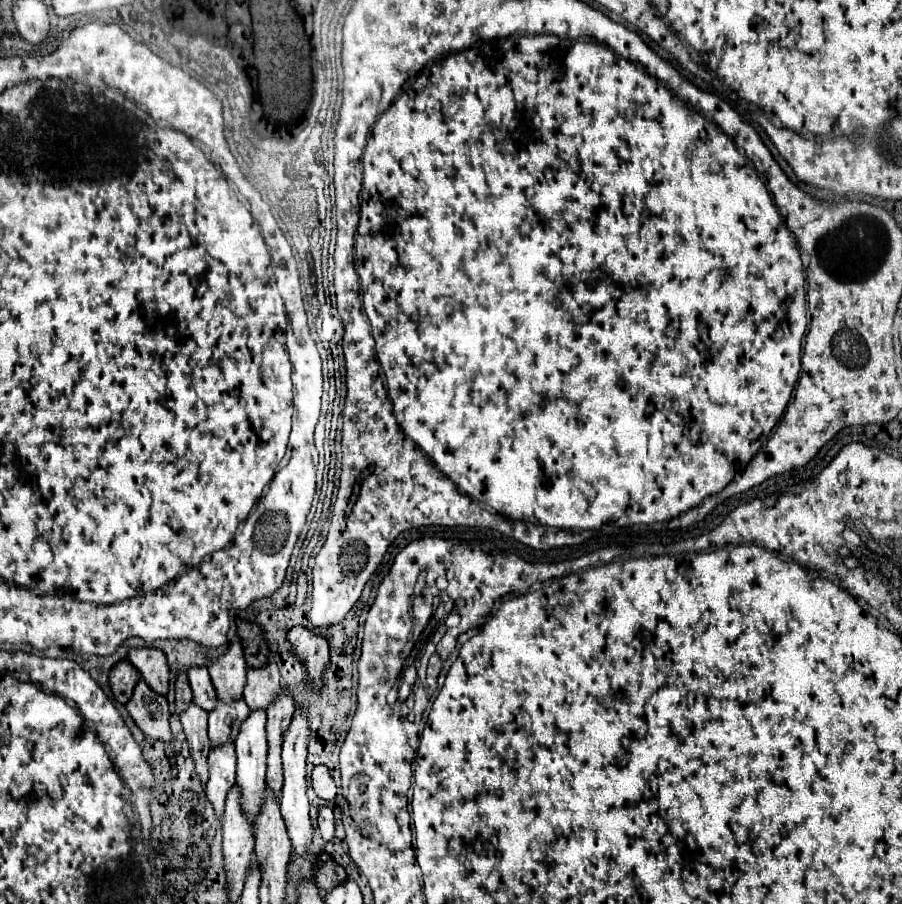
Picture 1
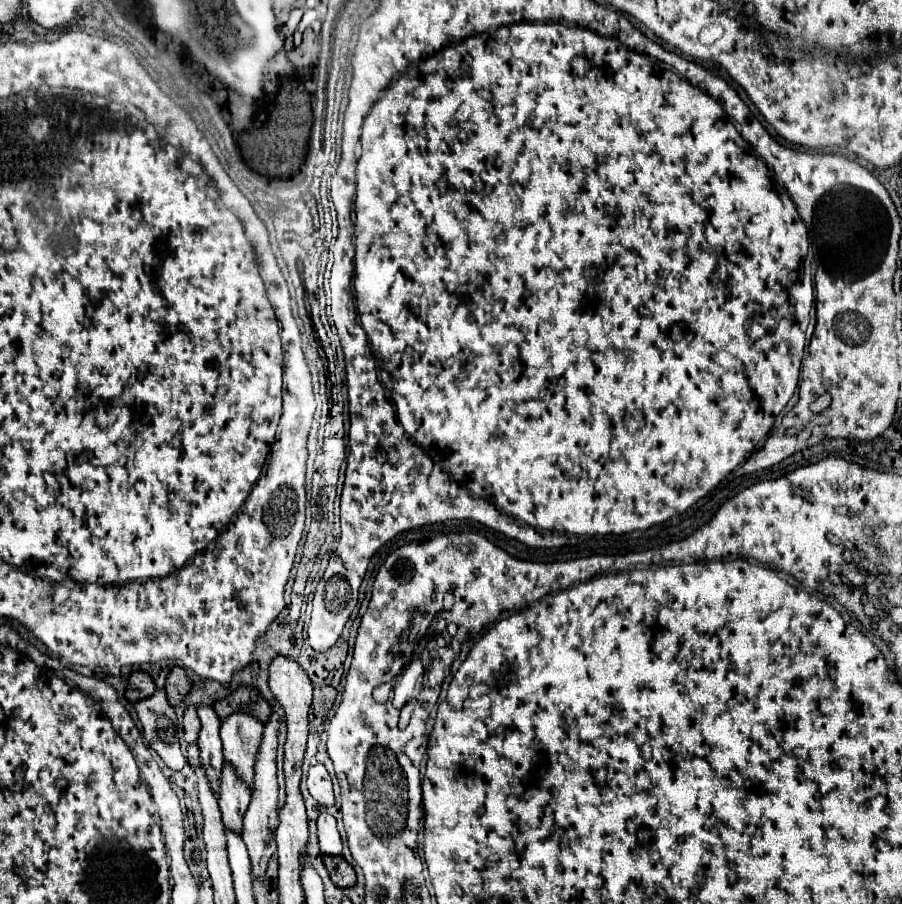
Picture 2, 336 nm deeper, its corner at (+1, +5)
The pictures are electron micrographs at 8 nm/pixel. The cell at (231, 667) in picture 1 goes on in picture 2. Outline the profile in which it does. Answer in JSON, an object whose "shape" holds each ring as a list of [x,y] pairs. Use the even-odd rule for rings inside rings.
{"shape":[[[233,713],[221,721],[221,741],[225,759],[235,765],[237,773],[253,785],[253,761],[261,741],[263,723],[245,713]]]}

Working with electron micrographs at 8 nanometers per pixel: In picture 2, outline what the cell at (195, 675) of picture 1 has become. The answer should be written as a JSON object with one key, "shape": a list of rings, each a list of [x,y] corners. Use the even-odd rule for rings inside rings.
{"shape":[[[199,705],[197,715],[201,719],[201,733],[199,733],[199,749],[201,749],[201,765],[207,771],[207,777],[211,781],[211,789],[215,795],[219,793],[219,781],[221,781],[221,765],[223,765],[223,751],[221,751],[221,739],[219,739],[219,717],[209,705]]]}

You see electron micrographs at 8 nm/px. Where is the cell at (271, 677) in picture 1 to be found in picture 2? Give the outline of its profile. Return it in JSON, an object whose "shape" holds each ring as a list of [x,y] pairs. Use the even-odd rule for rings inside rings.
{"shape":[[[273,713],[271,719],[267,719],[265,729],[263,729],[263,737],[261,737],[261,745],[257,749],[257,757],[255,757],[255,779],[253,779],[253,797],[249,803],[249,809],[243,817],[243,841],[249,849],[249,857],[251,857],[251,865],[253,865],[253,875],[261,877],[267,869],[267,863],[271,859],[271,855],[277,851],[275,847],[275,823],[277,819],[277,769],[275,769],[275,755],[277,755],[277,731],[281,725],[281,717],[277,713]]]}

